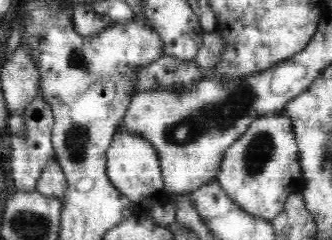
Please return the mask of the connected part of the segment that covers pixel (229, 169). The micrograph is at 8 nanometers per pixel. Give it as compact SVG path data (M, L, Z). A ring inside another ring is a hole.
M283 113L257 117L249 129L226 149L216 180L228 198L243 211L266 220L277 217L283 211L287 196L301 194L304 188L292 121Z

